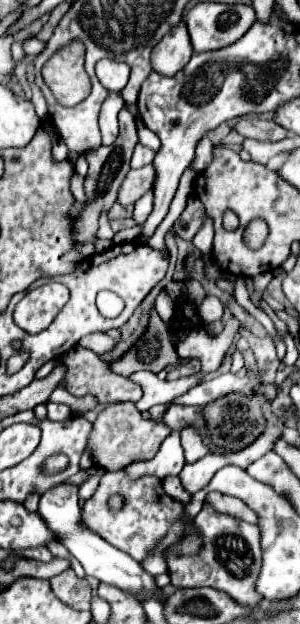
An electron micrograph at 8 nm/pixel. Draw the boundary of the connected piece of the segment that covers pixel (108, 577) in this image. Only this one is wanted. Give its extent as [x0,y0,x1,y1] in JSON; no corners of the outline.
[40,482,168,608]

